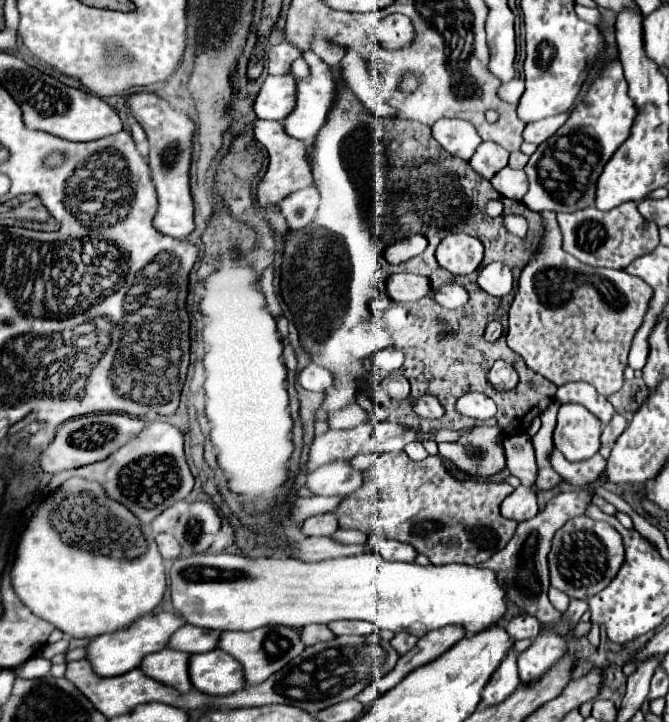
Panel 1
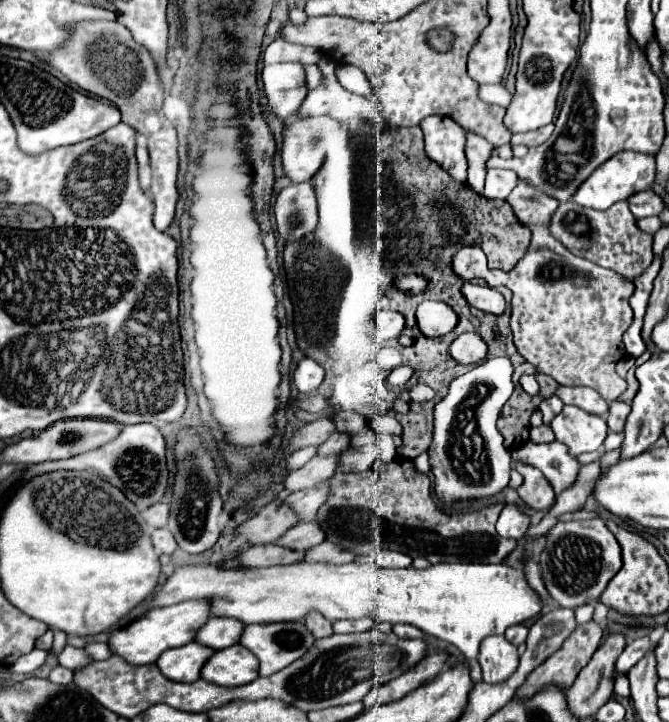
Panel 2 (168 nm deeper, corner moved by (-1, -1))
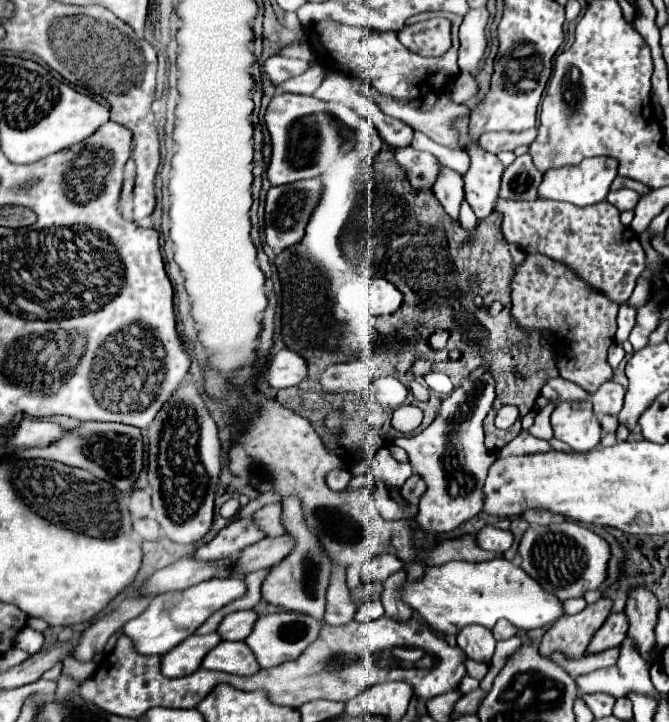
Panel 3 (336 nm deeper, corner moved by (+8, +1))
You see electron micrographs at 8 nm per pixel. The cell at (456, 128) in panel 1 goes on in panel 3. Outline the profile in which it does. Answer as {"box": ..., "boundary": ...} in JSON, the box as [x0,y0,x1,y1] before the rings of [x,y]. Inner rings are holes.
{"box":[434,165,464,219],"boundary":[[[440,165],[440,173],[438,179],[434,183],[434,195],[438,197],[438,201],[442,203],[442,207],[446,209],[446,213],[452,219],[458,219],[458,207],[464,199],[464,181],[462,175],[452,171],[446,165]]]}

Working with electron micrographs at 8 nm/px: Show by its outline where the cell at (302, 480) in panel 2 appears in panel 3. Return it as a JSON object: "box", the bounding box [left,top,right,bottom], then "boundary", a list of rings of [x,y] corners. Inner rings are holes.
{"box":[262,497,330,621],"boundary":[[[282,497],[284,507],[284,523],[286,531],[292,535],[298,535],[298,547],[292,551],[282,563],[270,569],[270,575],[262,583],[262,597],[272,603],[280,605],[288,611],[310,615],[316,621],[324,621],[324,609],[326,609],[326,589],[330,583],[330,563],[326,563],[326,555],[318,551],[318,539],[306,531],[304,519],[302,519],[302,501],[298,497]]]}

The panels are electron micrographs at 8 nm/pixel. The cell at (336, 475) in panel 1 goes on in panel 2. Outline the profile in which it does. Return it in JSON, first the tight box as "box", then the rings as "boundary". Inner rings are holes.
{"box":[285,481,327,521],"boundary":[[[327,481],[321,483],[315,489],[307,489],[307,491],[299,491],[299,493],[291,493],[285,503],[293,509],[293,513],[299,517],[299,521],[313,521],[317,515],[317,509],[327,501]]]}

